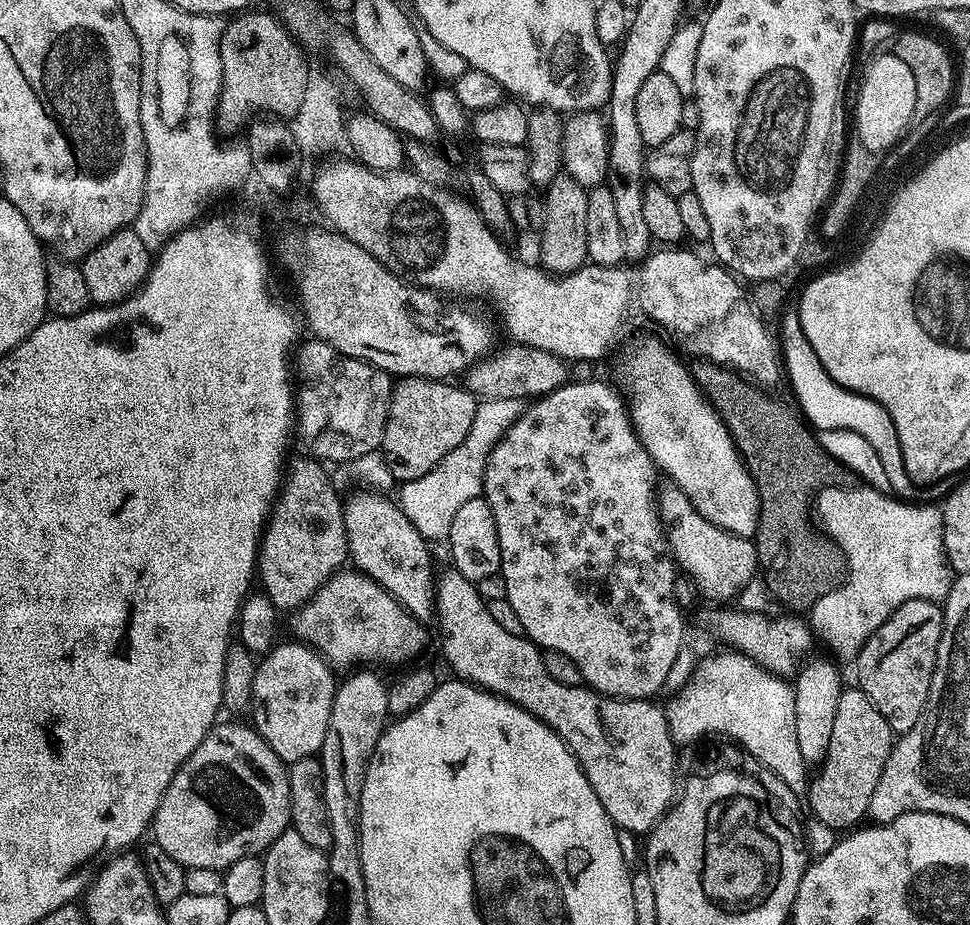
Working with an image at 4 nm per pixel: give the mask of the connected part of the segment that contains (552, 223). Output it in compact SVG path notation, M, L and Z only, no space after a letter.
M561 174L550 182L548 188L543 189L542 199L544 201L544 224L540 227L538 239L540 239L540 260L543 271L549 274L567 274L576 272L584 267L588 260L586 250L586 202L588 193L581 184L574 182L568 175Z

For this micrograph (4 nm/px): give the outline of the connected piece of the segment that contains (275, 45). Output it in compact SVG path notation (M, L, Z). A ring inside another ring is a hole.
M245 10L229 19L220 39L222 86L216 99L214 128L221 137L243 133L250 121L261 114L291 118L306 91L310 64L300 53L301 45L277 17L276 21L270 13L256 11Z

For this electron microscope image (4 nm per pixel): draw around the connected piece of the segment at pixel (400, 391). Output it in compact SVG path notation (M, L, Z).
M406 376L395 381L392 389L392 401L388 403L388 420L384 423L384 442L382 445L382 453L385 458L385 462L388 463L390 474L396 482L405 482L408 480L420 479L424 474L429 474L430 470L434 470L434 466L441 462L442 458L454 450L459 443L466 438L466 434L470 431L471 422L474 419L474 412L478 403L477 397L473 396L468 391L467 387L460 386L455 388L454 385L448 384L452 382L445 382L444 380L426 380L422 376Z

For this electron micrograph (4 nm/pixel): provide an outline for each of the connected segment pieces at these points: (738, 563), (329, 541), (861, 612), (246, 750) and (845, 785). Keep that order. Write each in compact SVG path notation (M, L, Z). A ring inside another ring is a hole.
M668 482L661 490L660 497L655 497L654 504L658 509L658 520L662 525L662 535L666 541L677 569L696 583L696 588L712 602L732 602L740 595L740 591L749 583L748 580L758 572L756 545L749 537L735 536L718 526L714 526L682 494L678 485Z
M315 458L296 460L292 469L287 469L286 479L278 492L278 499L271 505L260 543L258 545L258 580L264 583L263 595L268 597L272 607L277 610L295 610L304 605L329 576L345 567L349 559L348 539L344 525L344 504L342 496L336 493L332 480L323 463Z
M860 487L827 488L820 492L814 505L815 515L828 531L827 539L839 546L848 560L846 579L840 587L818 598L810 609L813 633L828 643L829 650L833 652L831 655L837 661L855 661L864 649L864 643L876 633L882 622L886 622L886 618L890 618L890 614L894 614L894 610L898 610L898 606L911 600L947 600L954 579L948 566L948 556L944 553L944 514L939 507L923 508L917 502L893 498L887 491Z
M220 722L211 728L206 738L202 738L198 750L182 762L162 802L158 802L158 810L150 825L151 835L156 835L154 842L185 868L210 866L223 870L243 856L260 856L292 823L288 769L255 727L245 724Z
M859 686L845 687L838 698L838 710L834 714L834 730L830 730L830 746L826 750L826 758L819 765L817 774L806 789L808 804L812 807L811 815L830 829L851 829L859 825L860 819L868 816L870 798L874 798L874 790L878 786L878 778L882 778L882 770L892 752L894 733L892 727L882 718L880 711L870 702L870 698Z

